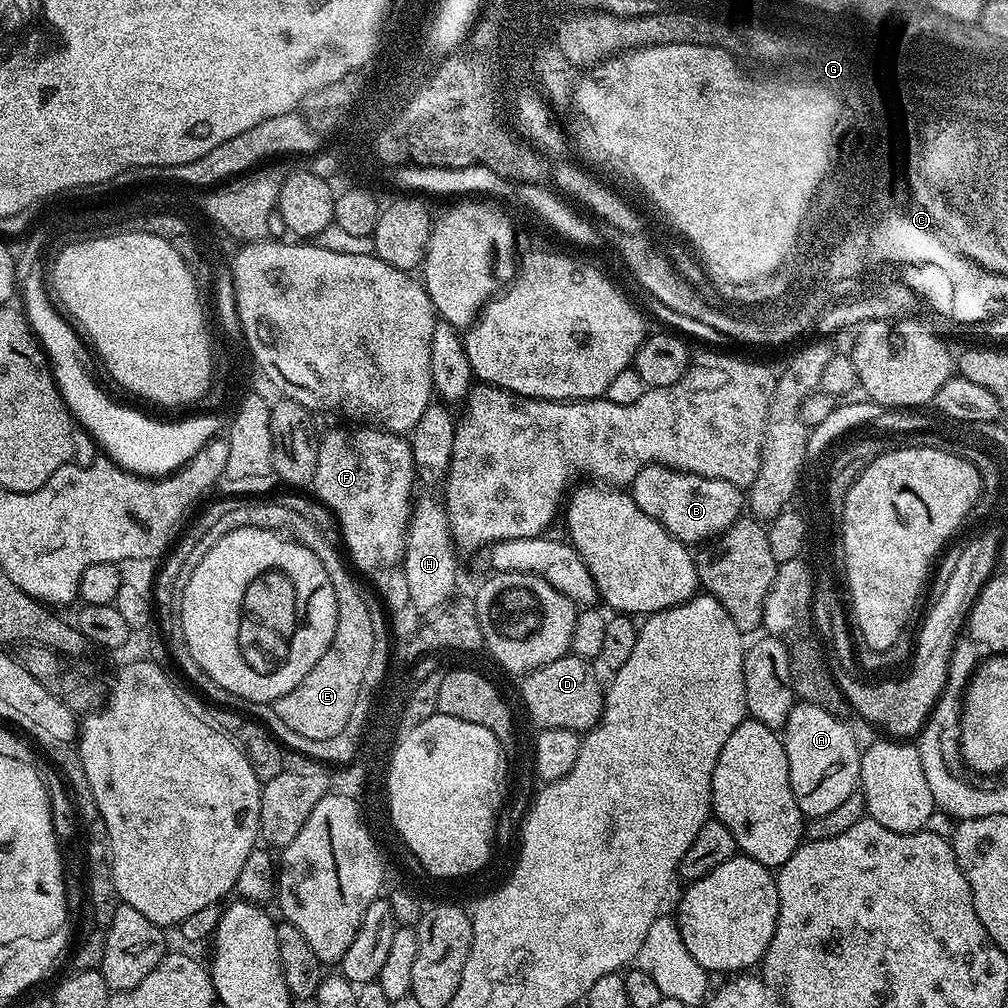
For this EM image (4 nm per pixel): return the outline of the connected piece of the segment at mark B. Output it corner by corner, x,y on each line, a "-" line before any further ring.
647,464
632,479
630,495
638,510
650,514
650,518
654,518
654,522
661,524
671,536
689,546
715,540
735,520
741,519
746,508
745,493
730,482
680,472
676,468
667,468
665,464

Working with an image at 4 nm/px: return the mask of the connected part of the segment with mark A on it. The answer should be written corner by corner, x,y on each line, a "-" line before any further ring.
797,702
790,710
790,718
786,718
782,729
782,739
786,758
790,766
790,786
794,790
794,802
798,802
798,810
801,817
811,818
830,814
830,810
846,798
850,798
852,792
857,791
860,783
860,753
861,745
856,745
856,736
852,728
847,724
847,719
833,714
830,710
822,710
822,706

